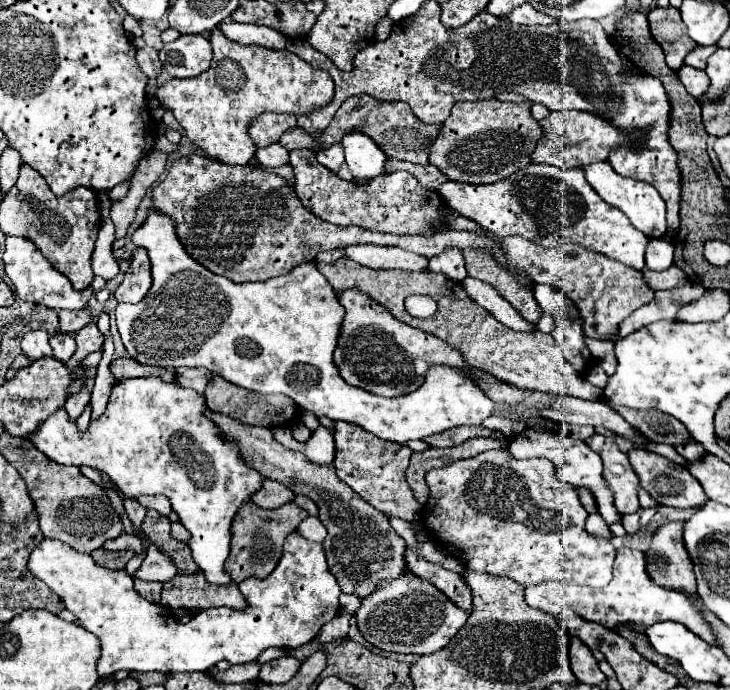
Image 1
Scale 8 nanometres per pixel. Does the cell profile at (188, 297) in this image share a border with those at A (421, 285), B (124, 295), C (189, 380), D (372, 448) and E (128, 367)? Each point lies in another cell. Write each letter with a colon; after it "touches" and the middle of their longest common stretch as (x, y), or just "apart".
A: touches (325, 277)
B: touches (150, 275)
C: touches (195, 366)
D: touches (370, 432)
E: touches (150, 365)

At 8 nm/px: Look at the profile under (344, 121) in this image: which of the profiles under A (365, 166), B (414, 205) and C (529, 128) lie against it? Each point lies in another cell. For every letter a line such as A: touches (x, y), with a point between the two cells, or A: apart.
A: touches (366, 135)
B: touches (300, 148)
C: touches (431, 145)

